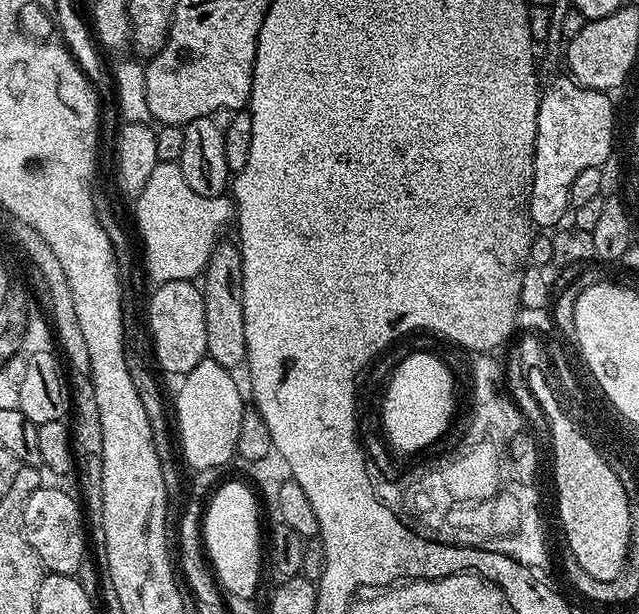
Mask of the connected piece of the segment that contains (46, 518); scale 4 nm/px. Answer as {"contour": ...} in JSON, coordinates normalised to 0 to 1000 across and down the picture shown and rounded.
{"contour":[[[58,795],[38,824],[34,862],[44,876],[44,889],[56,896],[67,927],[102,938],[117,936],[135,906],[135,853],[128,849],[128,827],[108,808],[102,795]]]}

